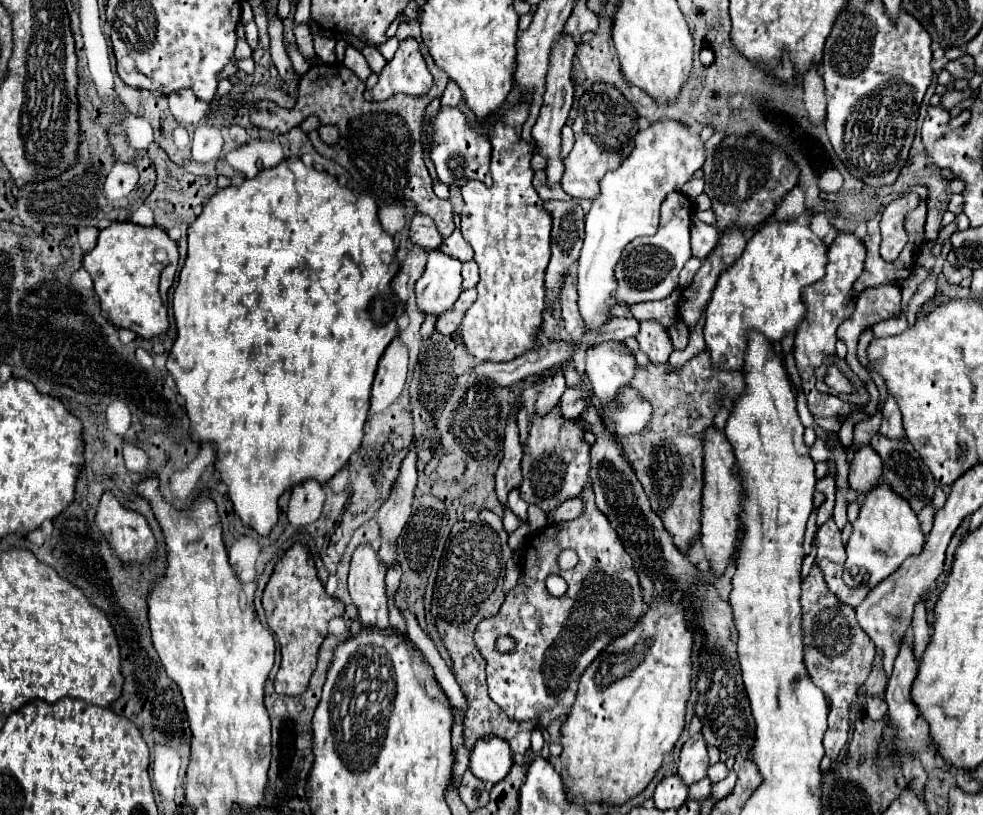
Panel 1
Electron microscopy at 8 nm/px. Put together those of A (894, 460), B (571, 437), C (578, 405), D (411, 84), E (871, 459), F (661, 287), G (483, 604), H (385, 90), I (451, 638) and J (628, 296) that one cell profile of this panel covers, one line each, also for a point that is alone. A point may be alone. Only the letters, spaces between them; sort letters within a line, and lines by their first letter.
A
B
C
D H
E
F J
G I

